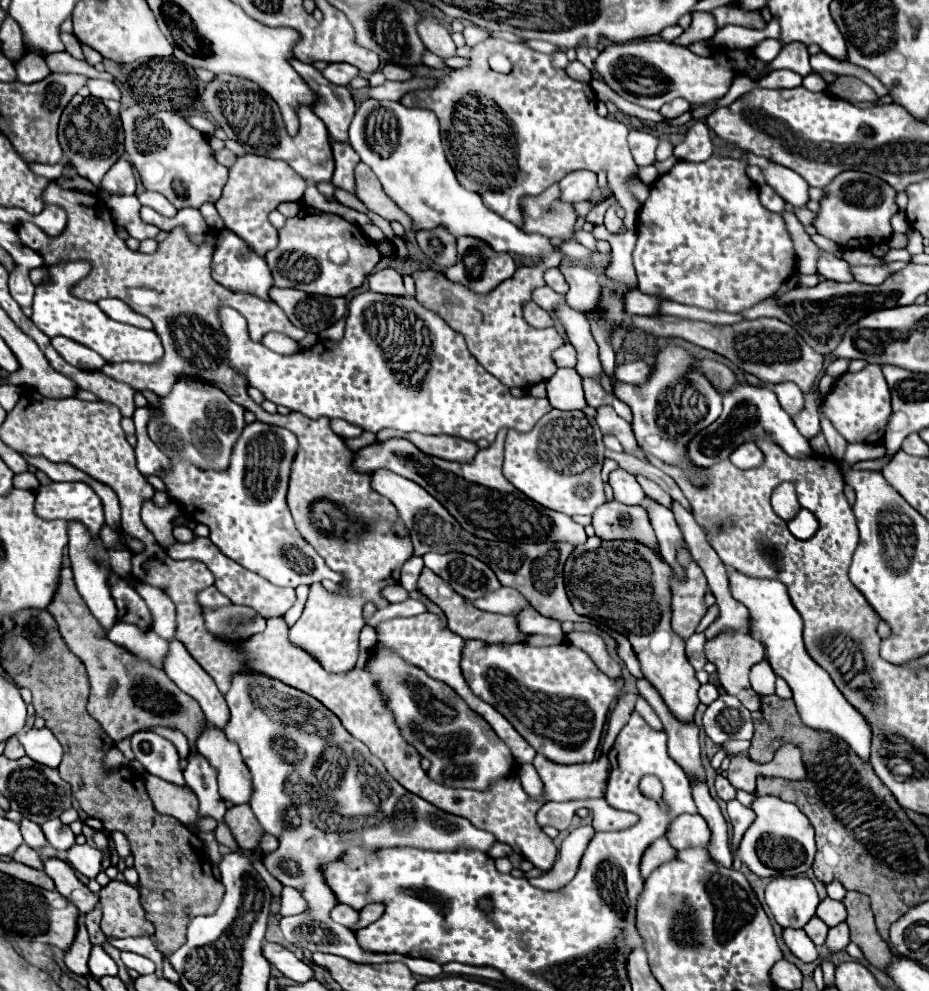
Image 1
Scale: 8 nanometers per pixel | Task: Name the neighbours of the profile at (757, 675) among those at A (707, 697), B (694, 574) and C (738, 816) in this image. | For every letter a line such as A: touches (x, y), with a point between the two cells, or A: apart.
A: apart
B: apart
C: apart

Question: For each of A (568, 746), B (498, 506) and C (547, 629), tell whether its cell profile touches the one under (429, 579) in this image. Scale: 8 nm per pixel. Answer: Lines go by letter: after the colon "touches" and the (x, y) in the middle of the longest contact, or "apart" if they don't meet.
A: touches (493, 642)
B: apart
C: touches (519, 627)

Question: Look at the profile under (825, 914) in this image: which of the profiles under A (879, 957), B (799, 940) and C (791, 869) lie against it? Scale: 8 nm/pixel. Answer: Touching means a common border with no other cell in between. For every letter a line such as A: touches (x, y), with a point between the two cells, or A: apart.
A: touches (844, 909)
B: apart
C: apart

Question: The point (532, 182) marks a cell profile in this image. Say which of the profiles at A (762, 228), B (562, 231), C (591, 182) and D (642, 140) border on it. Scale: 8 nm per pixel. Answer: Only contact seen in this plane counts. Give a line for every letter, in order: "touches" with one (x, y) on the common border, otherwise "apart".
A: touches (637, 216)
B: touches (521, 207)
C: touches (579, 169)
D: touches (630, 149)

